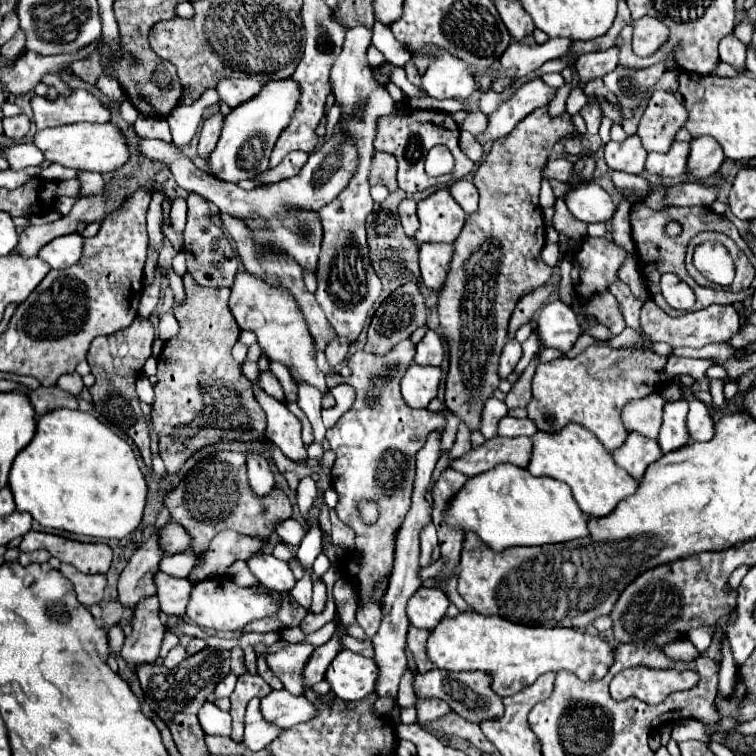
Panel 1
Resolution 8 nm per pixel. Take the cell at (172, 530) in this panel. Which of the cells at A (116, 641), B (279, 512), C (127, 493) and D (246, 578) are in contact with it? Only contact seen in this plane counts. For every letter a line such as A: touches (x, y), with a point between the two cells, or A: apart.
A: apart
B: touches (185, 531)
C: apart
D: apart

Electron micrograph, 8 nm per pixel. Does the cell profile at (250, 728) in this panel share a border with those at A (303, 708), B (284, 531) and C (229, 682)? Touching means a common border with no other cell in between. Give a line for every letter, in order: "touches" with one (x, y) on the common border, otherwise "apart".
A: touches (266, 719)
B: apart
C: apart

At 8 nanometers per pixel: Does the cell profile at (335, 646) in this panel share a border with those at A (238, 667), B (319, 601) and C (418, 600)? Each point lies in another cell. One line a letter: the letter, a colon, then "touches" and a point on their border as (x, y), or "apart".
A: apart
B: apart
C: apart

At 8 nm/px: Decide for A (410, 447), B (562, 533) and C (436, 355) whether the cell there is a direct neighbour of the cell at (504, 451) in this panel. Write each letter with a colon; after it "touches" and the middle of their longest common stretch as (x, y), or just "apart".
A: apart
B: touches (499, 464)
C: apart

